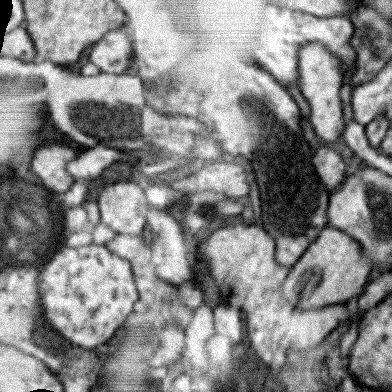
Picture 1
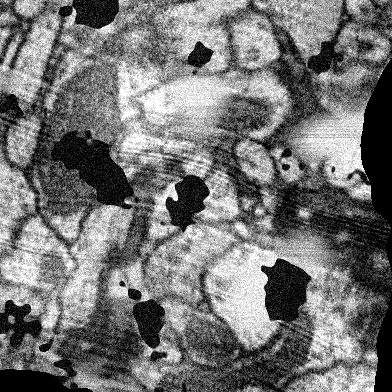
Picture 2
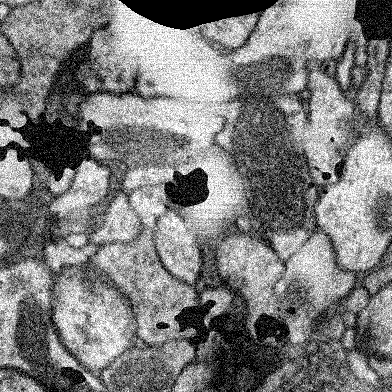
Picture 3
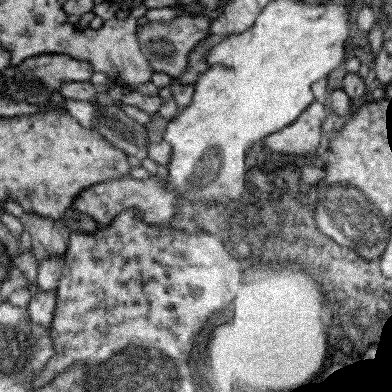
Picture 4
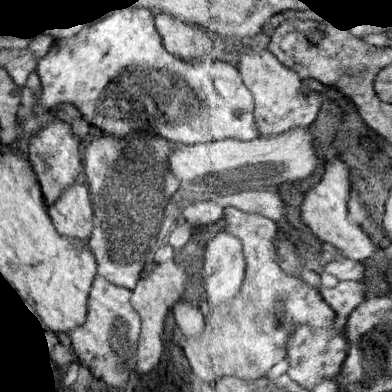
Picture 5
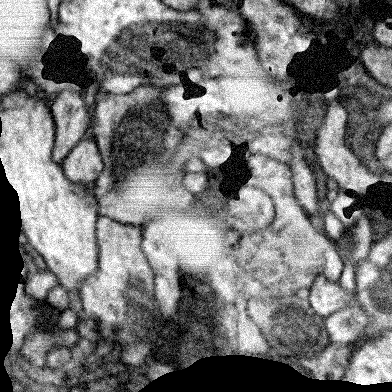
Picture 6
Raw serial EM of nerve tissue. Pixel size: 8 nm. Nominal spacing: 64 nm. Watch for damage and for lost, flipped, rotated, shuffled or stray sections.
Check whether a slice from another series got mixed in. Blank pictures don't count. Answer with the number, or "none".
4

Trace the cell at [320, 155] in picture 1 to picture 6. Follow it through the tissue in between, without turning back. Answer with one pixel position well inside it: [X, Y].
[83, 165]

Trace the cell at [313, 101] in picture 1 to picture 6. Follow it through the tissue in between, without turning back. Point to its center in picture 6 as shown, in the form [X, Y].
[73, 120]

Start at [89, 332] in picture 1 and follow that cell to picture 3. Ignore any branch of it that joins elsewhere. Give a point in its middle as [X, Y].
[92, 319]

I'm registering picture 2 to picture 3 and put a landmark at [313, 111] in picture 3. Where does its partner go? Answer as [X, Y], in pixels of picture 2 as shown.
[37, 84]

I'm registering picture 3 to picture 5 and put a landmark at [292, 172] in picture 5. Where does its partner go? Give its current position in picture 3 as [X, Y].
[111, 146]

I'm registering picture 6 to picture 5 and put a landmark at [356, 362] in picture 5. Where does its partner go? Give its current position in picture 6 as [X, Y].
[364, 308]

